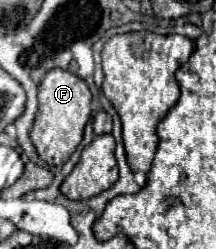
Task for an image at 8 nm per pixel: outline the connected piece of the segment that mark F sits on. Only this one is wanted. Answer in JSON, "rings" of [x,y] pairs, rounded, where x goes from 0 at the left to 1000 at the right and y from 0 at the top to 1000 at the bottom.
{"rings":[[[282,273],[227,281],[181,337],[181,442],[134,530],[134,554],[181,635],[208,643],[236,675],[282,675],[301,643],[338,618],[338,602],[366,586],[412,458],[421,458],[421,369],[403,337],[310,281]]]}

